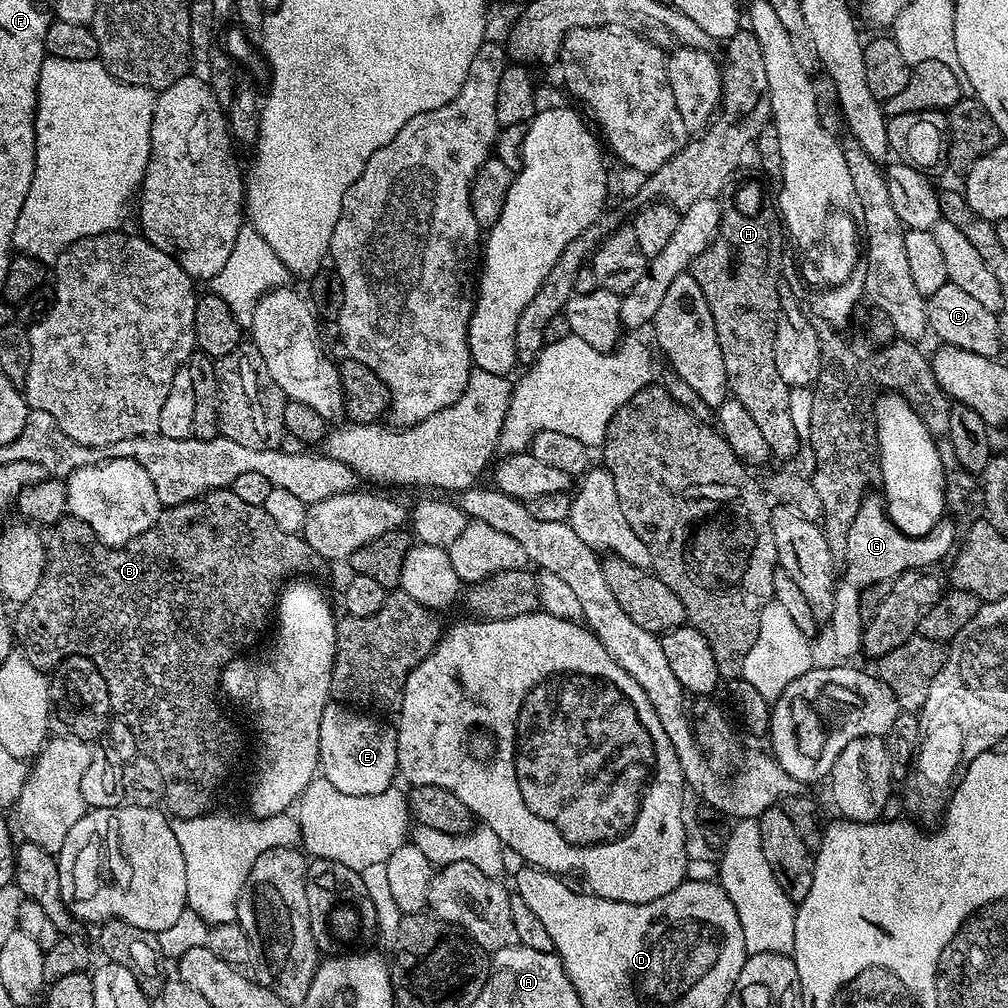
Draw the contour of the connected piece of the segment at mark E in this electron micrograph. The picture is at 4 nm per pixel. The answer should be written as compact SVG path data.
M328 702L320 711L315 732L319 775L348 795L374 795L386 791L392 784L392 775L398 772L395 727L391 723L375 724L364 716L367 715L357 714L336 702Z

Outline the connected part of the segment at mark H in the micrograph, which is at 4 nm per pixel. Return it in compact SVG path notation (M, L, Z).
M748 180L733 194L732 205L721 211L718 234L710 246L698 254L690 269L698 286L702 286L702 294L706 294L706 306L710 306L710 314L714 318L714 330L718 334L718 346L722 346L722 362L726 366L728 391L754 417L754 423L762 429L772 456L776 458L792 456L802 448L802 441L794 430L794 421L790 419L792 389L782 382L782 374L778 374L778 366L774 366L774 334L782 307L780 259L784 256L784 240L786 233L773 197L772 200L768 197L767 190L758 181Z

